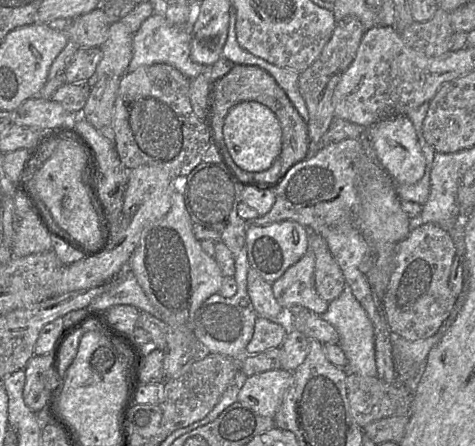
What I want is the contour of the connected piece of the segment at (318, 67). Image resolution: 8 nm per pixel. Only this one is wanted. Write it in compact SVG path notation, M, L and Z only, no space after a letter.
M345 17L335 25L333 34L317 60L298 78L299 92L305 100L309 120L308 135L311 143L317 143L329 129L334 116L333 94L343 73L353 62L360 42L365 34L361 22L355 17Z

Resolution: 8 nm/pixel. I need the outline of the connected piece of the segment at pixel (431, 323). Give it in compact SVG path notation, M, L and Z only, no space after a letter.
M429 223L411 229L396 247L396 265L382 300L382 312L389 330L410 341L427 339L449 316L456 297L449 287L456 248L447 230Z

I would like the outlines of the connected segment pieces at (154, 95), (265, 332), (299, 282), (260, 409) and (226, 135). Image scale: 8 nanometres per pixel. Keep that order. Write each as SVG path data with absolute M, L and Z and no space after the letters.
M163 63L140 66L120 78L113 128L115 148L128 170L141 165L159 166L176 179L185 178L203 162L211 140L206 124L193 111L190 81L179 70Z
M258 316L245 352L252 355L270 348L280 348L286 335L286 330L280 323Z
M307 251L272 283L273 295L284 309L303 306L317 315L324 313L329 302L323 300L314 285L315 256Z
M273 369L248 376L237 400L259 415L274 418L283 396L292 384L292 372Z
M256 101L239 103L229 111L223 125L223 138L233 162L243 171L267 170L282 151L282 130L276 115Z

